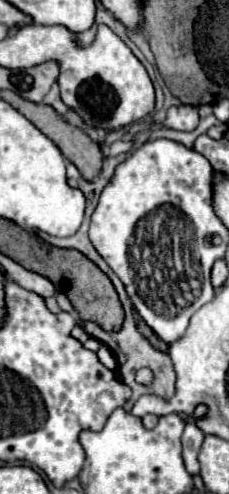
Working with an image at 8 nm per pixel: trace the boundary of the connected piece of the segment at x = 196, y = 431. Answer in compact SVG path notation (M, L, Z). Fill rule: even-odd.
M188 422L186 424L186 430L182 434L182 446L184 446L184 464L186 464L186 470L190 476L198 476L200 474L200 464L198 464L198 452L200 452L200 446L204 442L204 432L194 424L194 422Z

